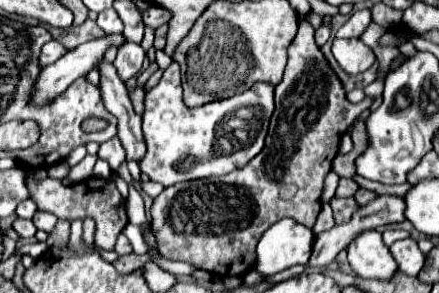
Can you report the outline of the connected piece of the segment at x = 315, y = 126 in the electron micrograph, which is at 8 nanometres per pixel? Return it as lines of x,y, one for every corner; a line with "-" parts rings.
309,21
299,23
297,37
289,47
289,61
285,67
283,81
275,87
275,113
271,117
269,135
265,149
249,161
249,165
221,175
195,179
187,183
177,183
167,187
151,207
151,227
157,239
159,253
171,261
187,261
195,267
227,277
227,275
245,275
255,265
255,247
261,235
279,219
291,217
305,227
313,227
321,211
321,191
323,179
331,171
331,161
339,151
339,141
347,127
373,103
371,97
365,97
361,103
353,105
345,97
345,89
331,71
321,49
315,45
315,29

